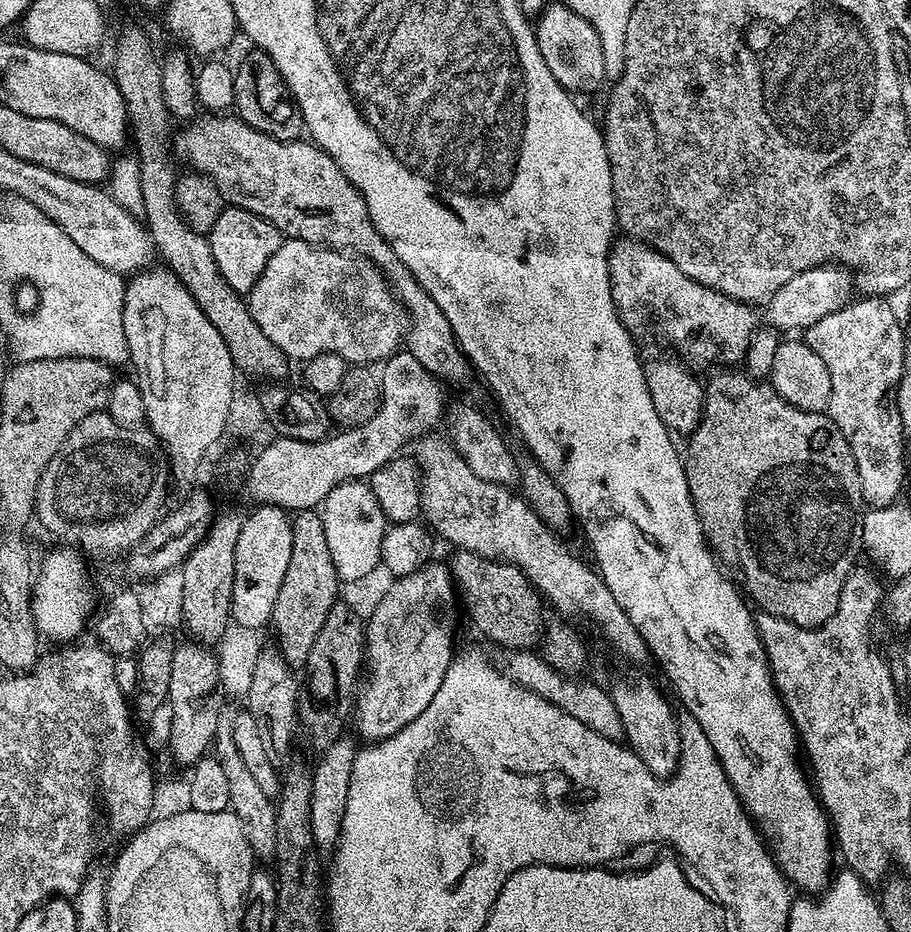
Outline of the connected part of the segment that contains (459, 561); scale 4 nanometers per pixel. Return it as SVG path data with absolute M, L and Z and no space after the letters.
M477 552L455 553L450 571L455 591L464 599L464 608L472 624L488 640L501 644L504 650L532 650L542 639L541 597L529 584L524 573L510 563L480 556Z

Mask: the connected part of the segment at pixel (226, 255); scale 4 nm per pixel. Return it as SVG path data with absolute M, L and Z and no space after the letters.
M235 206L225 207L206 237L222 278L239 294L248 294L251 291L267 262L282 243L280 231L273 224Z

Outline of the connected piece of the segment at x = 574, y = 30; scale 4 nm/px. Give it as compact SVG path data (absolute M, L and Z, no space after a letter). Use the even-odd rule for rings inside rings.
M562 2L557 3L556 32L537 31L536 45L546 66L550 66L550 74L554 74L554 78L567 92L592 92L606 79L602 42L594 26L582 18L582 14L570 10Z

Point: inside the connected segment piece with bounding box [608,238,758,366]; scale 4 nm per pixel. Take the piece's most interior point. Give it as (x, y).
(646, 286)

